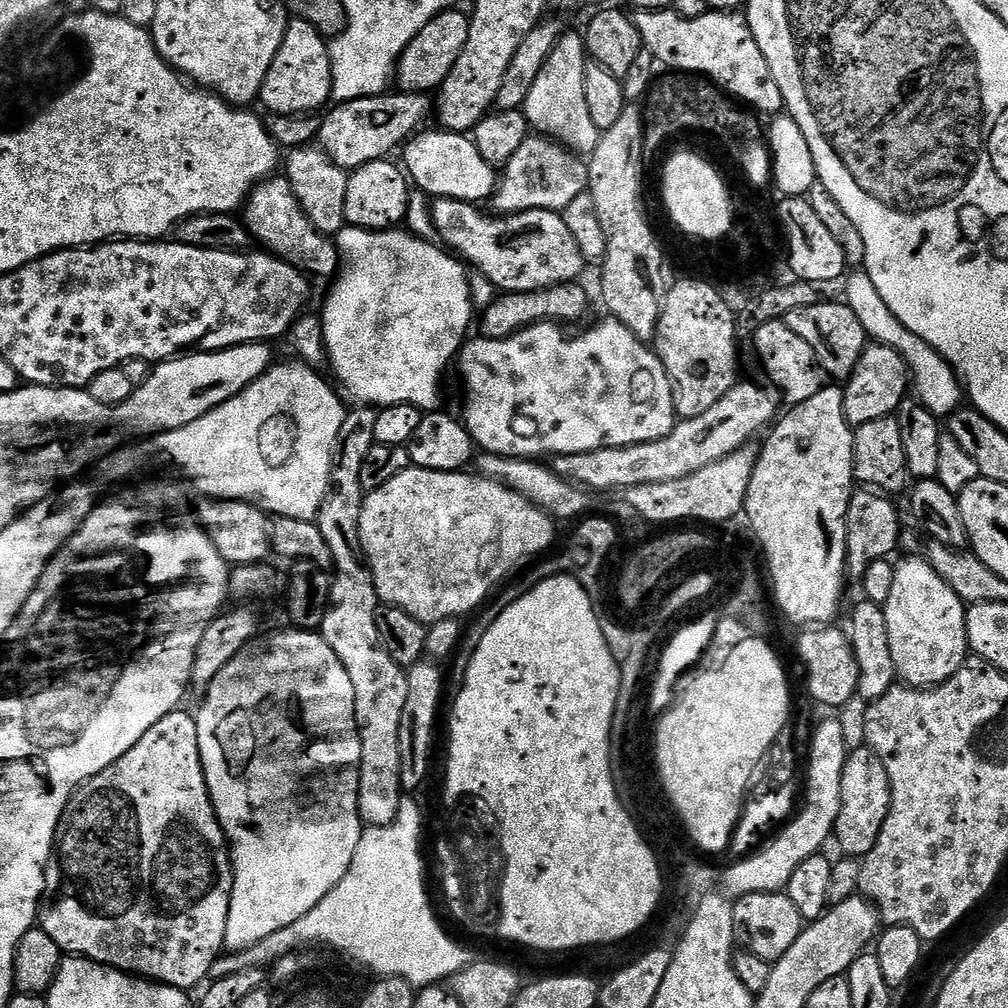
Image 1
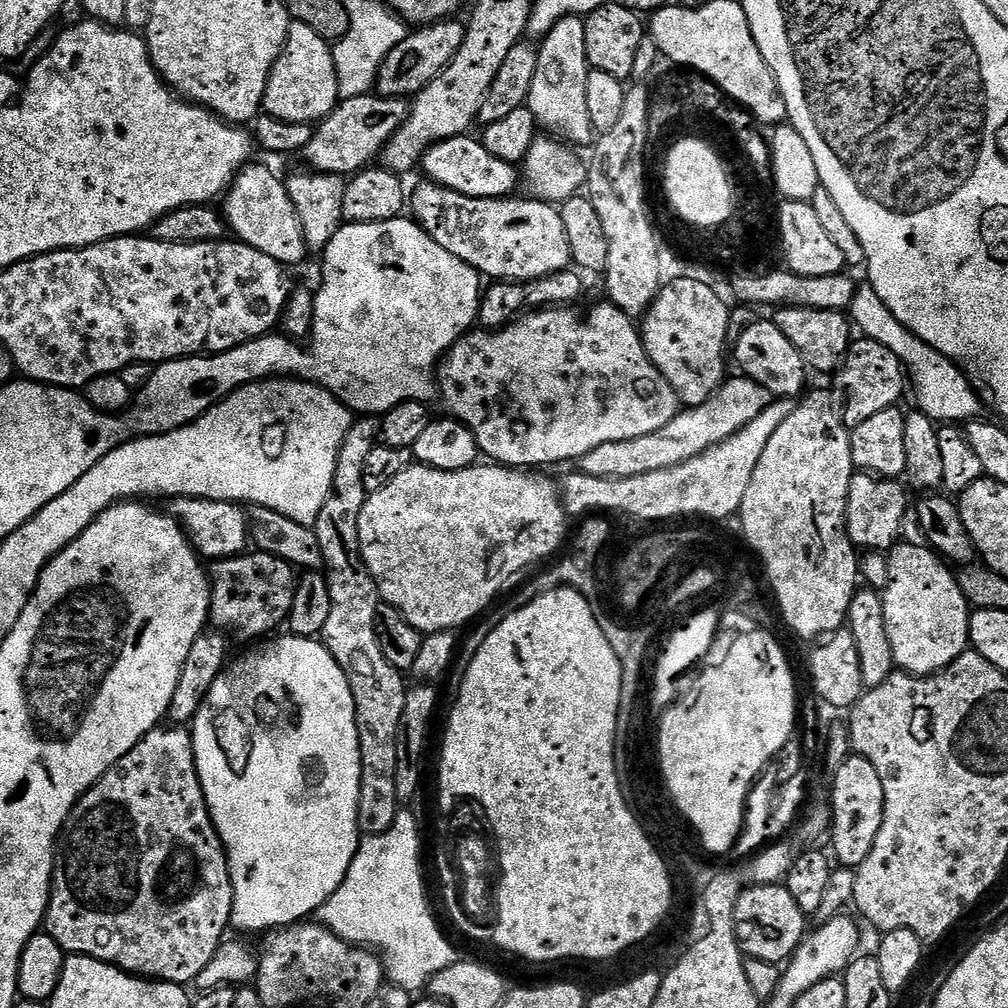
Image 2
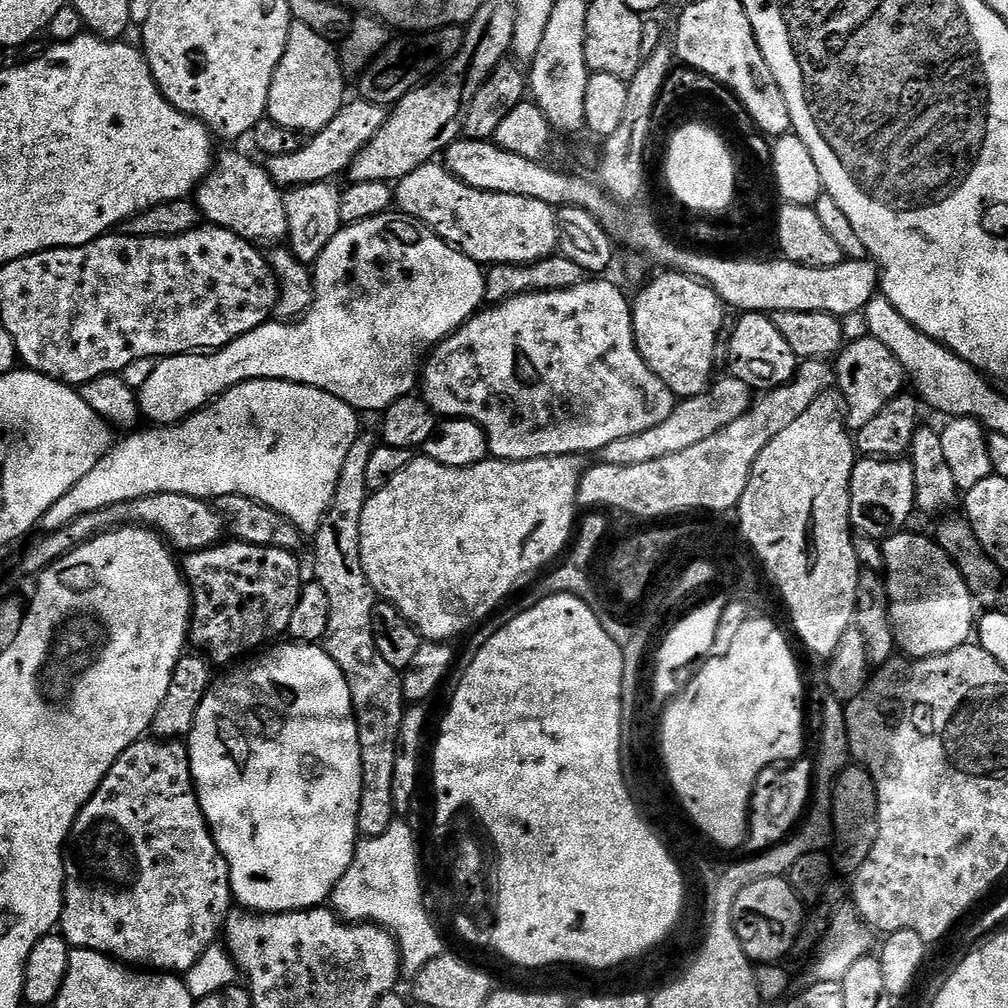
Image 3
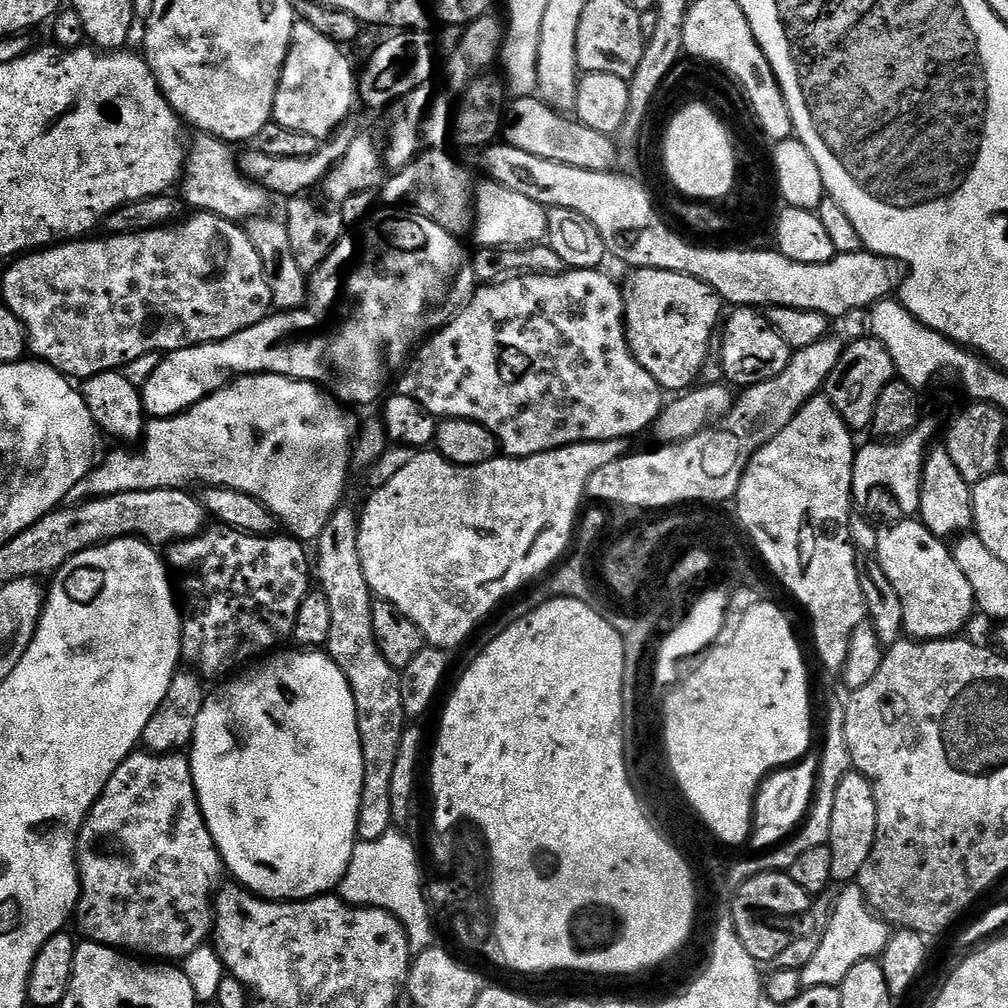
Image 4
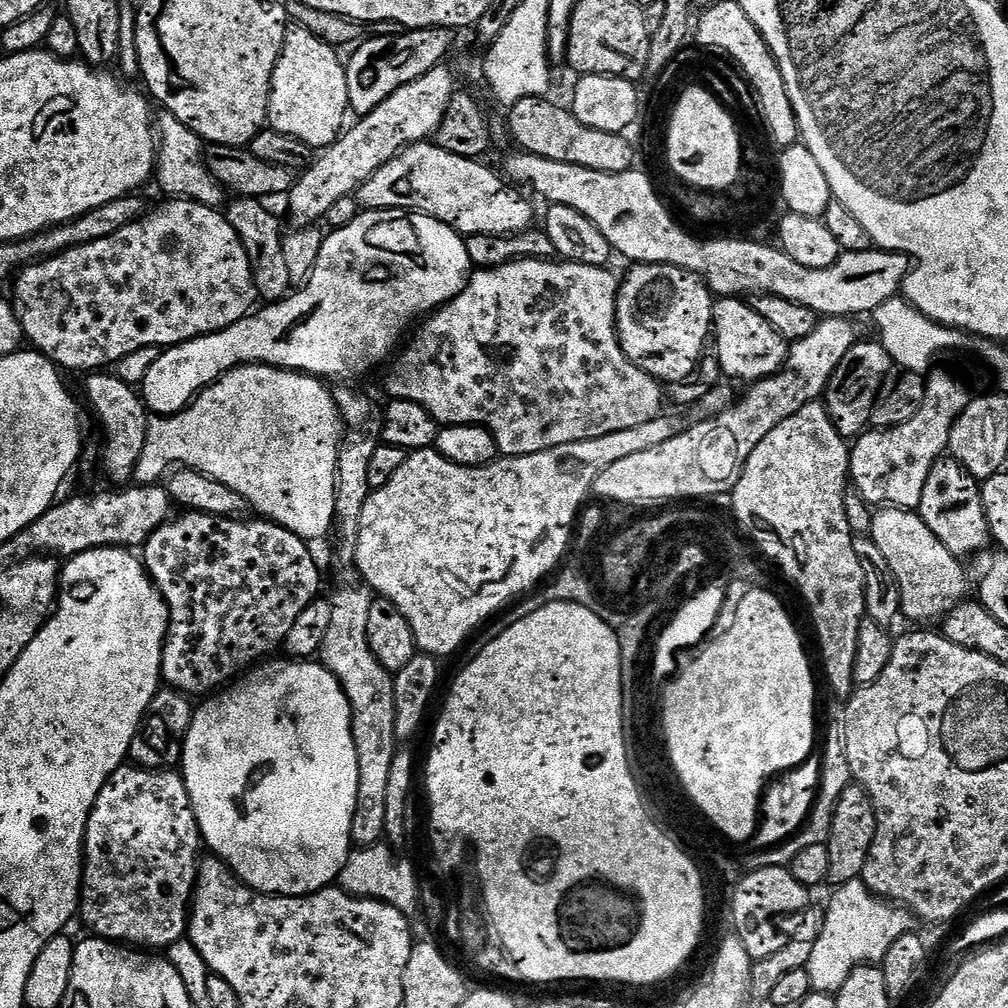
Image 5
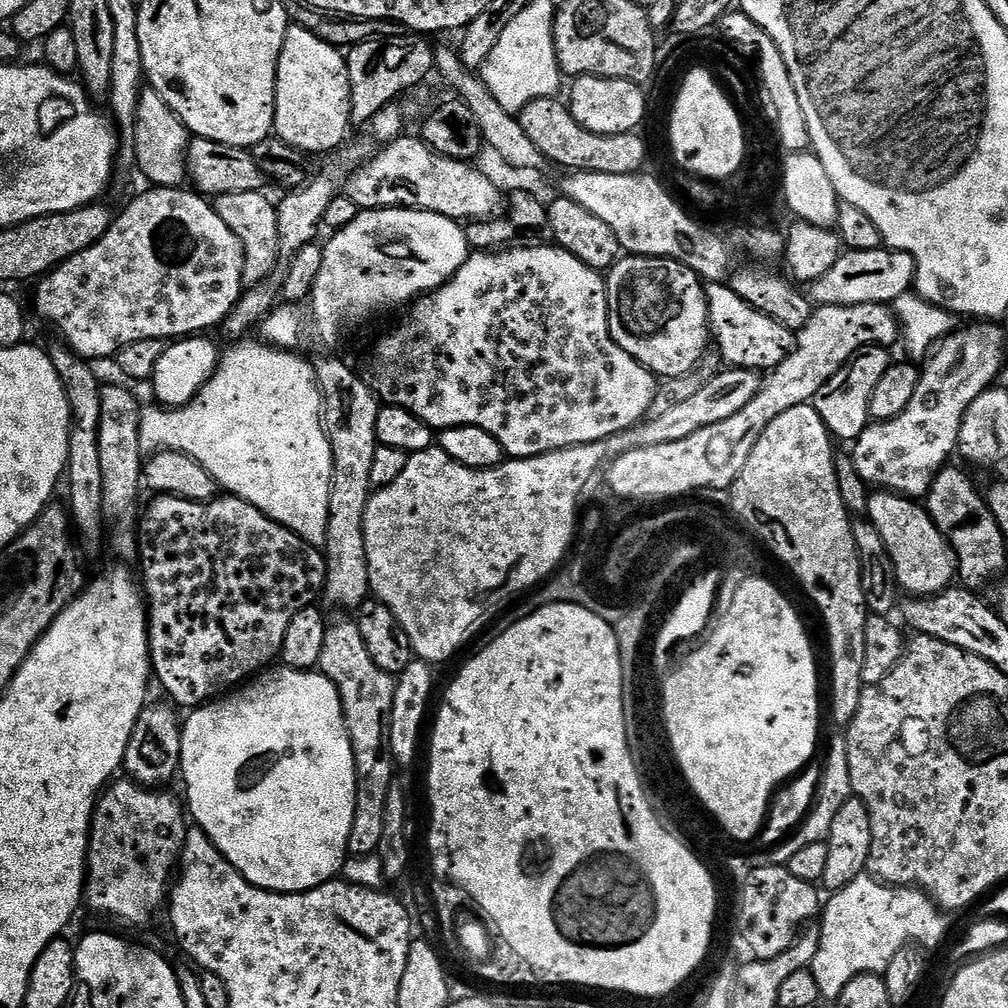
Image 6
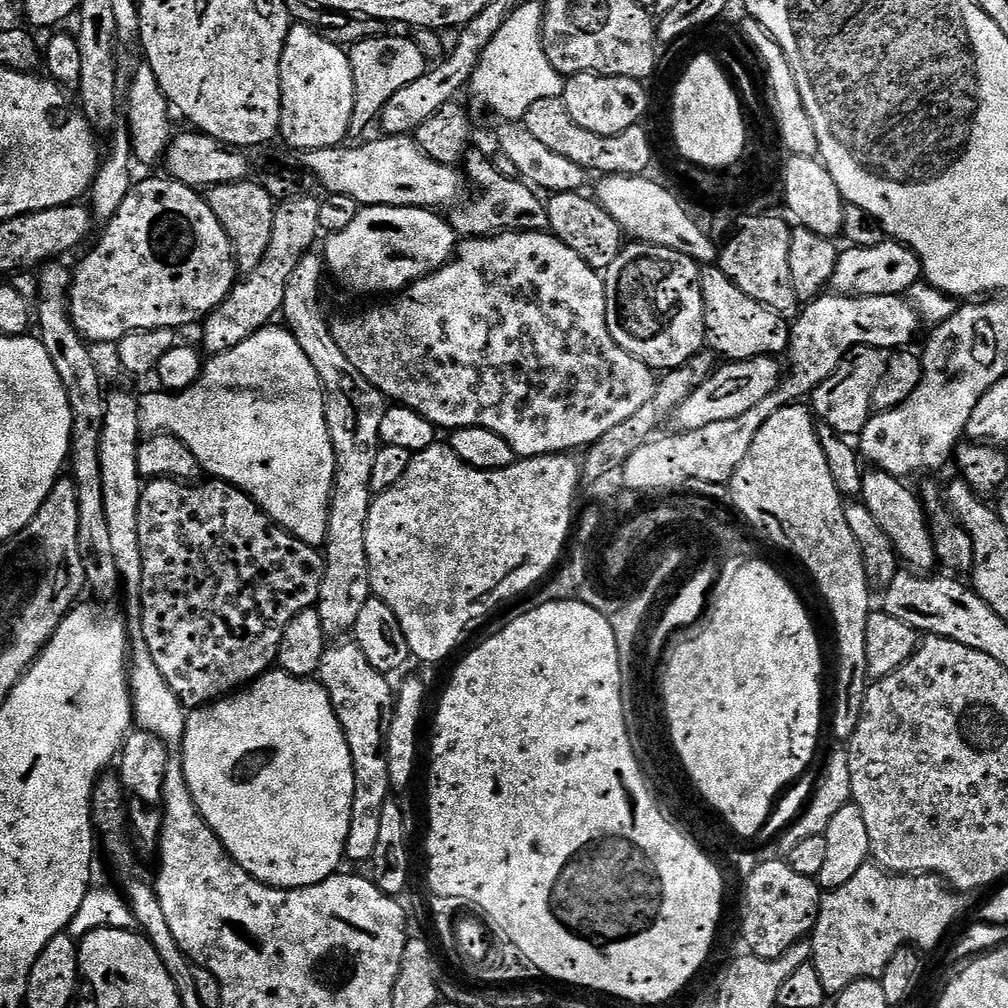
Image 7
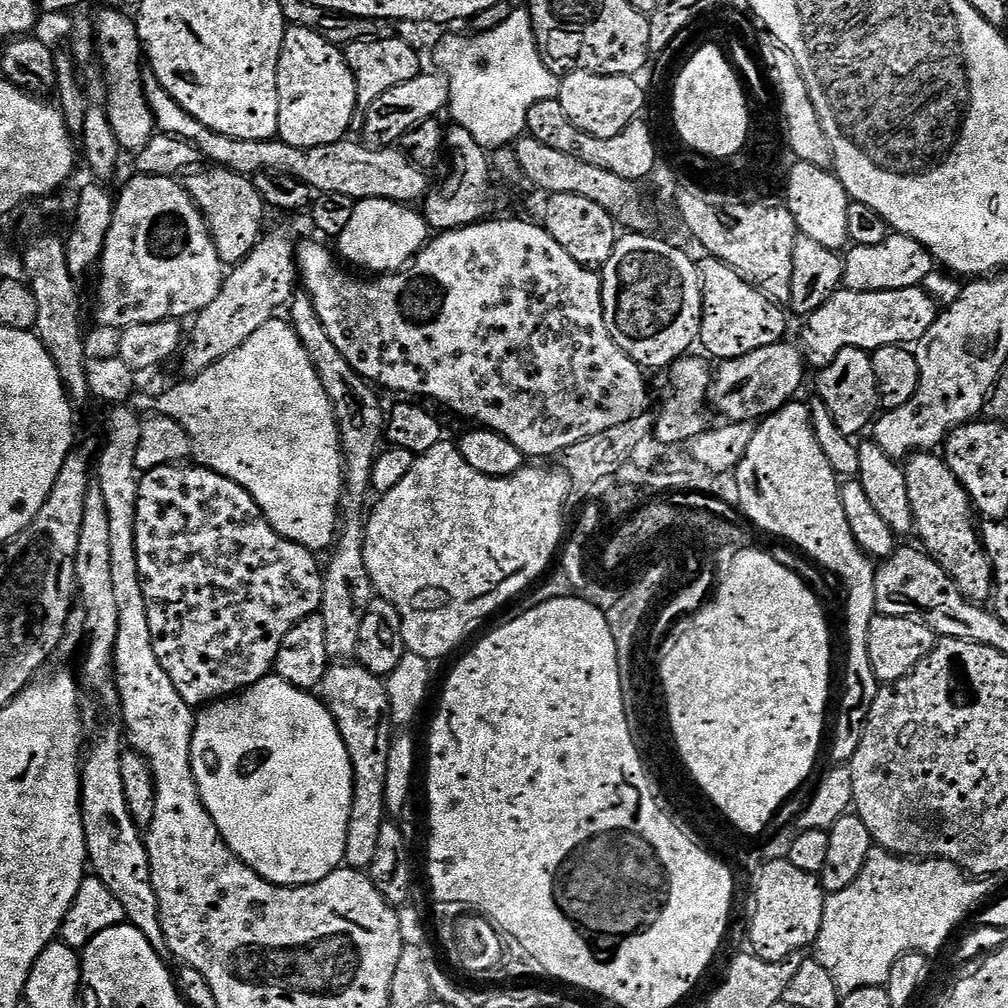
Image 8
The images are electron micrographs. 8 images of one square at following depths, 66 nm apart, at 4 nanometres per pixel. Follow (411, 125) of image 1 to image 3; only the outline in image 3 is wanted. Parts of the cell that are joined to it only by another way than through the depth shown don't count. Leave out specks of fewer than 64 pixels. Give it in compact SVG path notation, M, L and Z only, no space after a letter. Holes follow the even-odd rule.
M363 98L349 99L338 115L321 132L315 133L303 146L294 150L294 154L269 156L266 160L268 174L282 190L297 188L299 184L313 184L323 180L332 182L336 175L345 173L352 164L352 159L378 134L386 122L388 112L385 105L375 104Z

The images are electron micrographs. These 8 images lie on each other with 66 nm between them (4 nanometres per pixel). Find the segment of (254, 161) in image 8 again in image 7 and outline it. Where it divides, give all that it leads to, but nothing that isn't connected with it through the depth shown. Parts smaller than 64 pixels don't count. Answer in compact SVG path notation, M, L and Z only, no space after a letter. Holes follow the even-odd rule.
M381 135L379 139L361 148L341 146L300 152L299 163L321 189L325 188L325 193L346 194L346 198L354 198L361 206L440 210L443 204L451 205L457 199L460 176L453 165L434 162L416 145L411 135Z

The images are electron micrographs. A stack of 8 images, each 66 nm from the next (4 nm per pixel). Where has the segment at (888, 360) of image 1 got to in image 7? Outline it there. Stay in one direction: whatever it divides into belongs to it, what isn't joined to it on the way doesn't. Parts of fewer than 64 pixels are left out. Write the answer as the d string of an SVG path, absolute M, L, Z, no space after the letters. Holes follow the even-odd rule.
M865 344L851 348L845 354L838 370L834 370L834 374L830 374L830 378L823 380L812 393L810 404L813 404L811 407L815 415L823 423L831 426L839 436L859 437L868 419L874 415L872 406L874 390L878 390L878 382L882 382L882 374L886 374L887 365L888 356L883 348L867 348Z

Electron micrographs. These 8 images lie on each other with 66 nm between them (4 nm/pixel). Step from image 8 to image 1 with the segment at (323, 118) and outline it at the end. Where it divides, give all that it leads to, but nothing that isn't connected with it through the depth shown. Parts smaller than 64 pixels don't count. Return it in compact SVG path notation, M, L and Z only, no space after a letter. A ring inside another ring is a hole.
M289 19L282 46L278 54L274 54L270 70L266 70L266 78L258 97L259 103L264 103L269 113L291 116L319 113L319 108L323 109L332 100L332 67L328 45L329 41L320 36L318 30L310 26L310 22Z

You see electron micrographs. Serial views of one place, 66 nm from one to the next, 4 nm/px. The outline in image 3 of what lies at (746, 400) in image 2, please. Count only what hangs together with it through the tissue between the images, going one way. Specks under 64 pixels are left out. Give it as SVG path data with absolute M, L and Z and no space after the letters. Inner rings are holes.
M731 374L713 379L708 389L697 396L681 399L673 407L670 418L658 422L658 426L650 426L650 430L642 430L642 434L630 434L630 438L618 438L618 442L610 442L610 446L598 453L599 459L610 466L638 466L638 462L652 462L654 458L666 458L670 454L678 454L678 450L686 450L710 438L710 434L718 434L734 418L746 414L754 399L753 389L746 382L734 378Z

